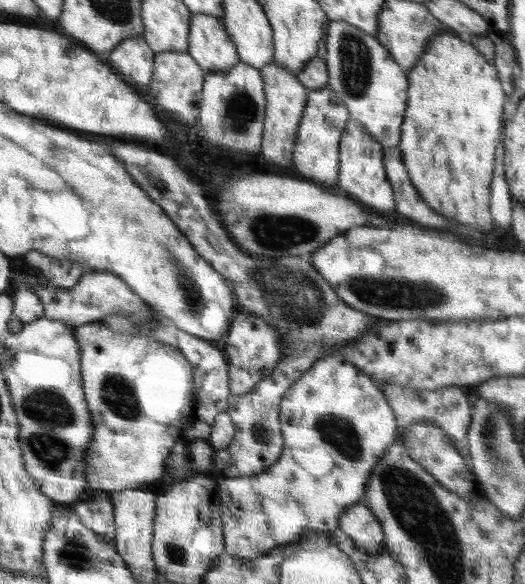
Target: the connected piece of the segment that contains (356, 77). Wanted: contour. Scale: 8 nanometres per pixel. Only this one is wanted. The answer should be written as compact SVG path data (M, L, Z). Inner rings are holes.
M331 21L327 29L326 58L328 66L329 86L333 87L336 96L342 99L349 109L352 118L365 127L373 138L386 148L398 146L400 142L400 126L405 120L402 110L406 110L406 92L409 80L402 66L393 58L391 51L365 30L346 21Z

